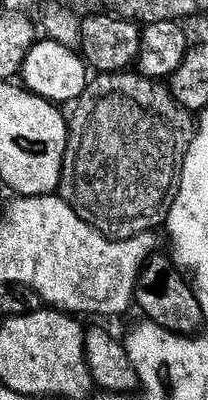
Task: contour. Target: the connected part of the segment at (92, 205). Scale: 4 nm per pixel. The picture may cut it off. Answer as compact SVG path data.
M102 101L102 105L97 104L94 113L86 113L86 117L78 117L78 125L69 125L70 142L66 148L66 158L62 168L62 184L60 186L60 195L89 225L95 225L101 233L107 237L115 239L125 239L135 237L141 233L148 233L165 226L166 216L170 213L170 208L174 202L174 195L178 192L178 179L174 175L174 153L170 153L170 133L162 129L162 120L154 120L150 117L150 112L142 110L142 137L138 137L138 112L139 107L130 105L130 101Z

